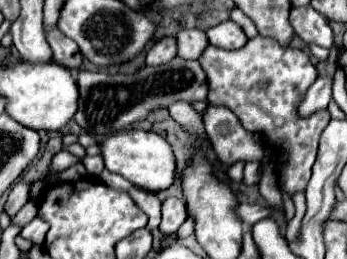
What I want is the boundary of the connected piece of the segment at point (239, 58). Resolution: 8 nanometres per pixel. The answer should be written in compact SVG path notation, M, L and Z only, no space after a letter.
M257 36L239 50L207 46L199 64L209 78L207 100L227 106L247 132L263 132L265 144L271 146L279 158L287 158L283 168L287 192L295 194L297 190L305 190L317 156L319 136L329 124L327 110L319 110L309 118L297 118L297 104L307 88L317 80L317 70L309 62L309 56L291 46L283 48L271 38Z

